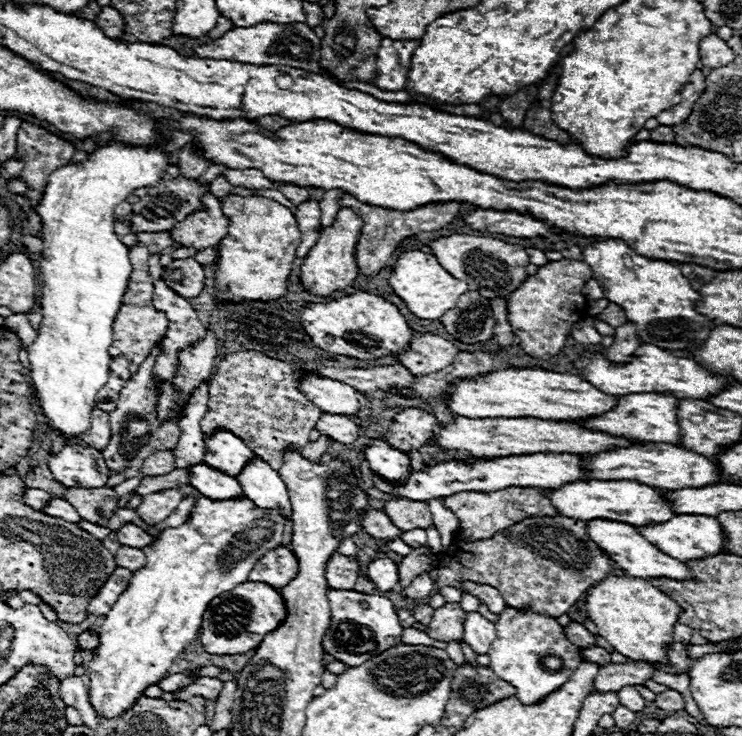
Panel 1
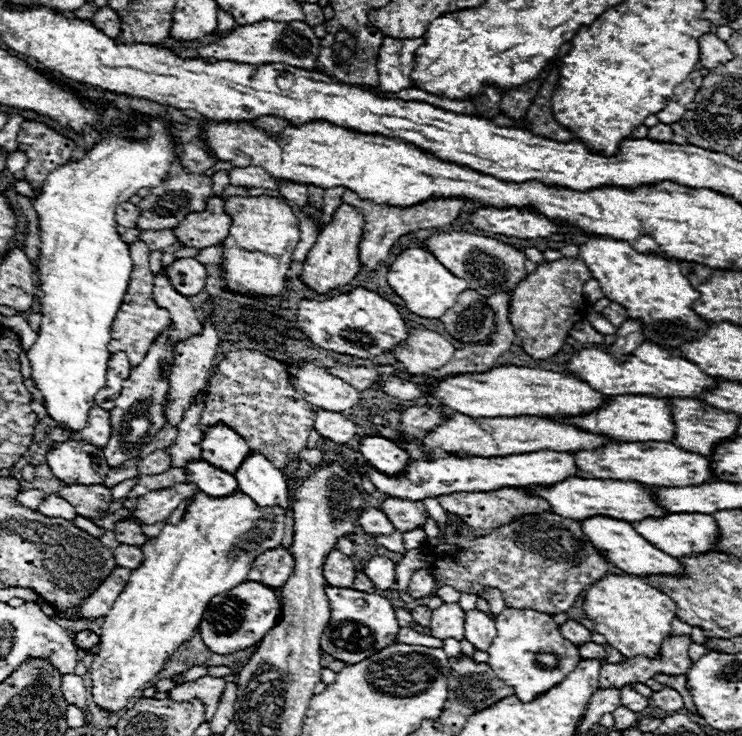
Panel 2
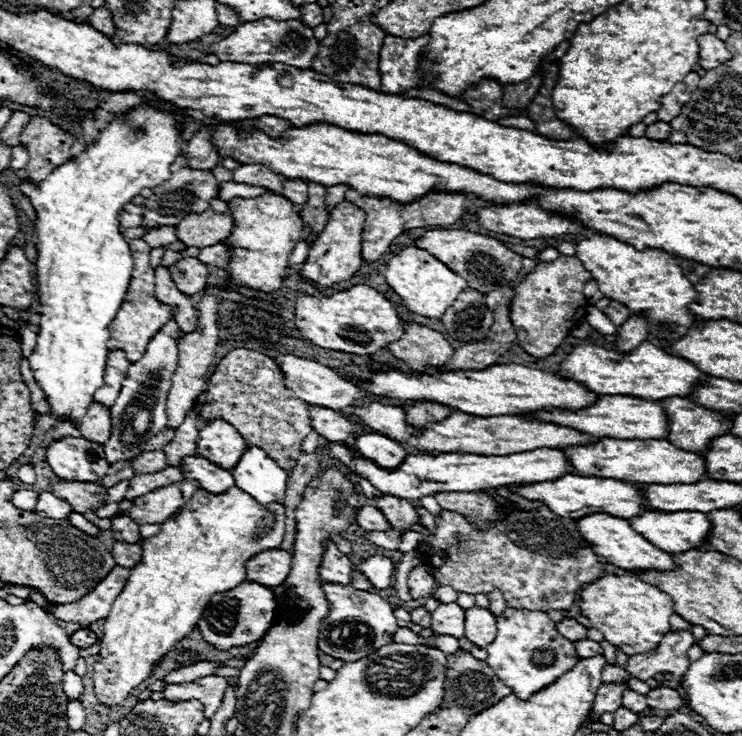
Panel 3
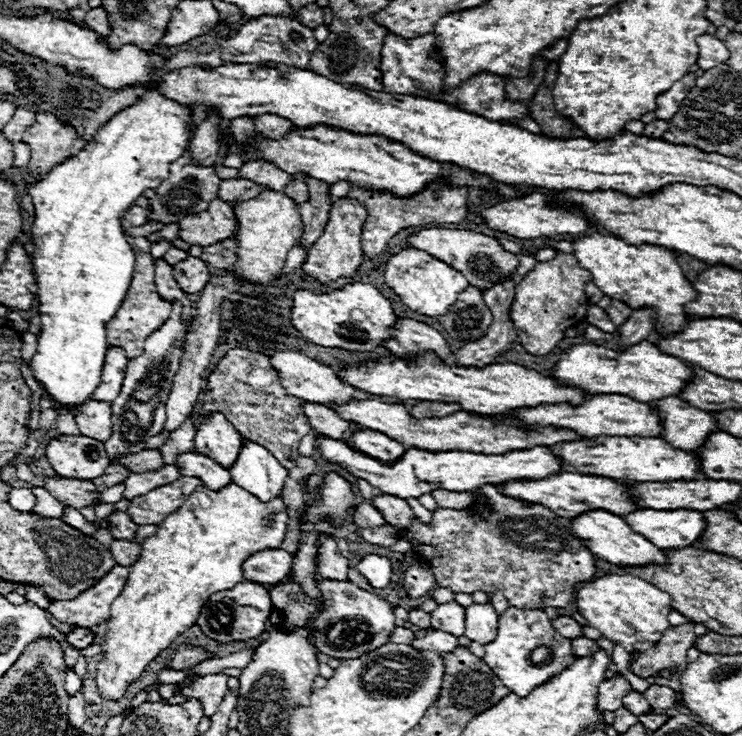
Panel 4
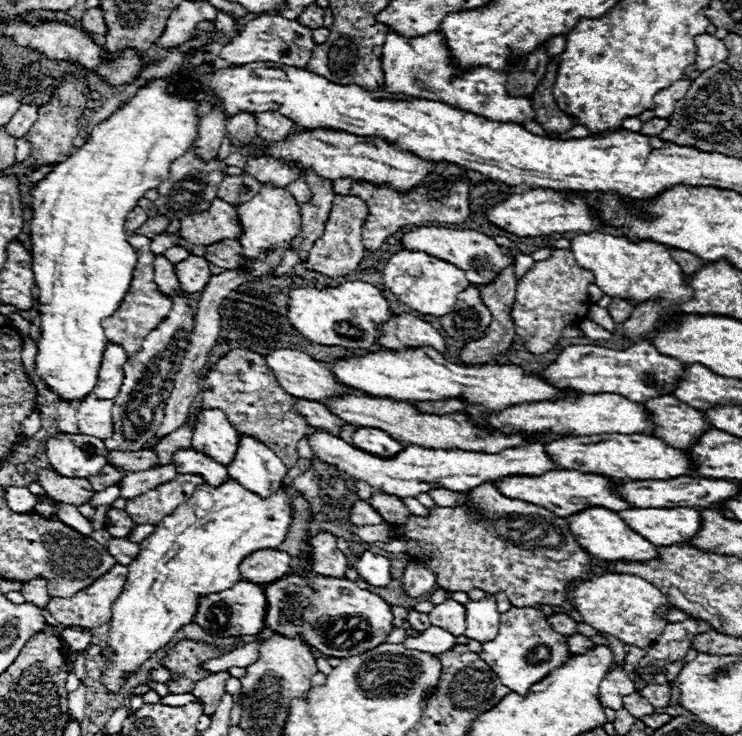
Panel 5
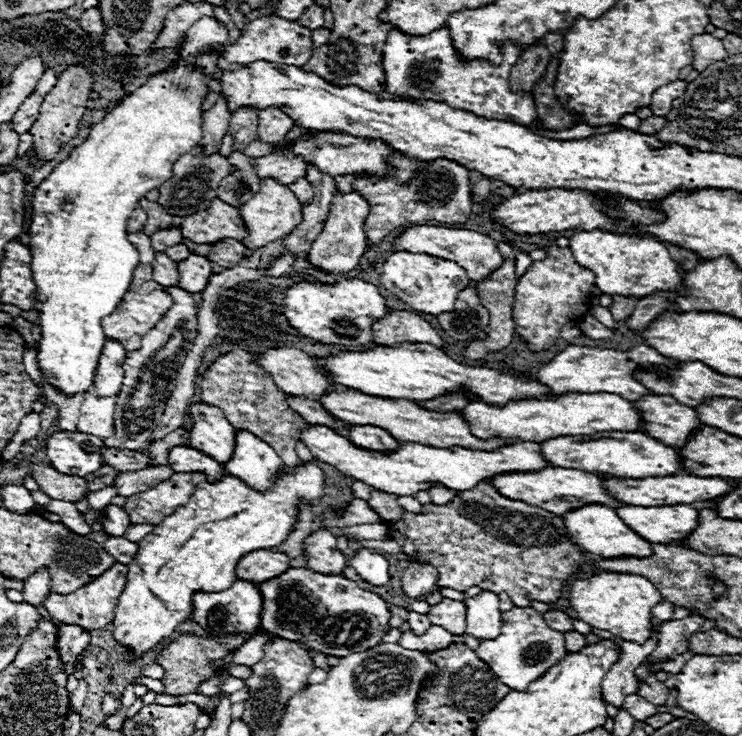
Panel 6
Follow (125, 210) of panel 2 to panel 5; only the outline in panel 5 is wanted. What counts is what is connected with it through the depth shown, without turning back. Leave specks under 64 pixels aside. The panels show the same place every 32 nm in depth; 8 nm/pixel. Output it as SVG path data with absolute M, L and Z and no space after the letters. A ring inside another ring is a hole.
M138 206L136 210L132 210L132 214L128 214L128 222L126 222L126 230L128 232L132 232L132 230L136 230L136 228L140 228L144 222L146 222L146 212Z

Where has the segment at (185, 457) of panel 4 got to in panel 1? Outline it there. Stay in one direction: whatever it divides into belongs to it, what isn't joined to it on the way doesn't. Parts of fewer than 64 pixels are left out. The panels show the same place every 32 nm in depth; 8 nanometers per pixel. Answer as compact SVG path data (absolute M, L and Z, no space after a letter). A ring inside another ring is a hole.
M206 462L188 466L190 472L190 484L196 486L196 490L208 498L236 498L236 494L242 494L240 484L234 476L228 476Z

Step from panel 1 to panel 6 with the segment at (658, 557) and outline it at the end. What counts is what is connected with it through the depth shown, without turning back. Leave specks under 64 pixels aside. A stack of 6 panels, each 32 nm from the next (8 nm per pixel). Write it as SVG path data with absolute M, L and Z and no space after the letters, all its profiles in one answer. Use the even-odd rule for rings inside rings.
M586 504L582 508L570 510L568 514L562 516L564 518L564 526L568 536L572 538L572 542L576 542L576 546L580 546L586 552L592 552L600 558L618 558L618 556L648 556L652 554L650 550L650 542L646 542L642 536L638 536L634 530L630 530L620 518L618 514L606 506L606 504Z

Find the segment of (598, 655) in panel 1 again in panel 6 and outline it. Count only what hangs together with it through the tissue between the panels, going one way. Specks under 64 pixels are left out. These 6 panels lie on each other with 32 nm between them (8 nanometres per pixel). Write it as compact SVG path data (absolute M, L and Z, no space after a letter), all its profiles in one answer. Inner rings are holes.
M568 632L568 634L564 634L564 640L566 640L566 648L572 652L572 650L580 650L580 646L586 646L588 642L584 640L584 636L582 634L578 634L578 632Z

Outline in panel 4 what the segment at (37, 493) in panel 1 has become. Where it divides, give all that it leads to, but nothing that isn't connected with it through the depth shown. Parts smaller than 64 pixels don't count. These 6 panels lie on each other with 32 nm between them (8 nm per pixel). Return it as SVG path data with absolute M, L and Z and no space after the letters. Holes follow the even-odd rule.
M12 488L8 494L8 504L18 512L32 512L36 496L28 488Z

